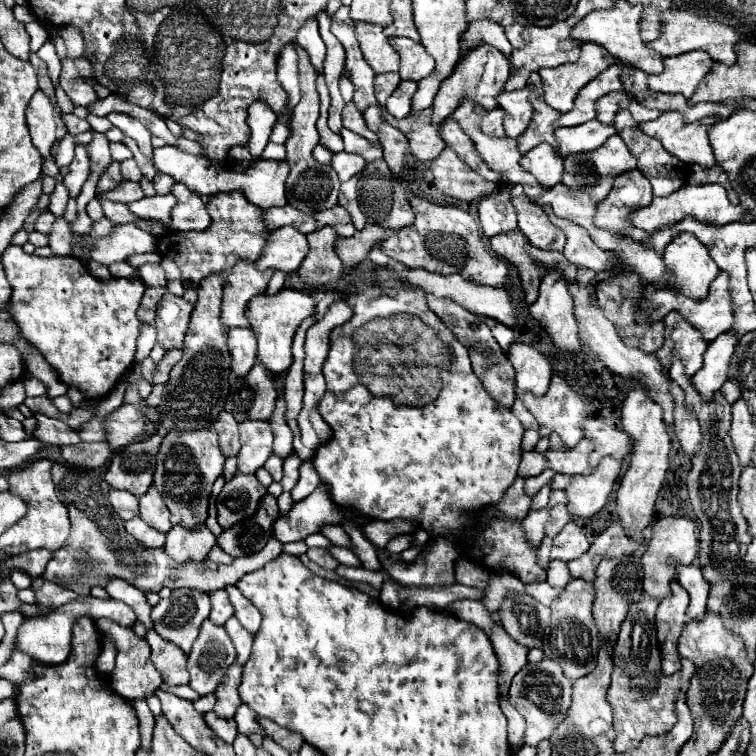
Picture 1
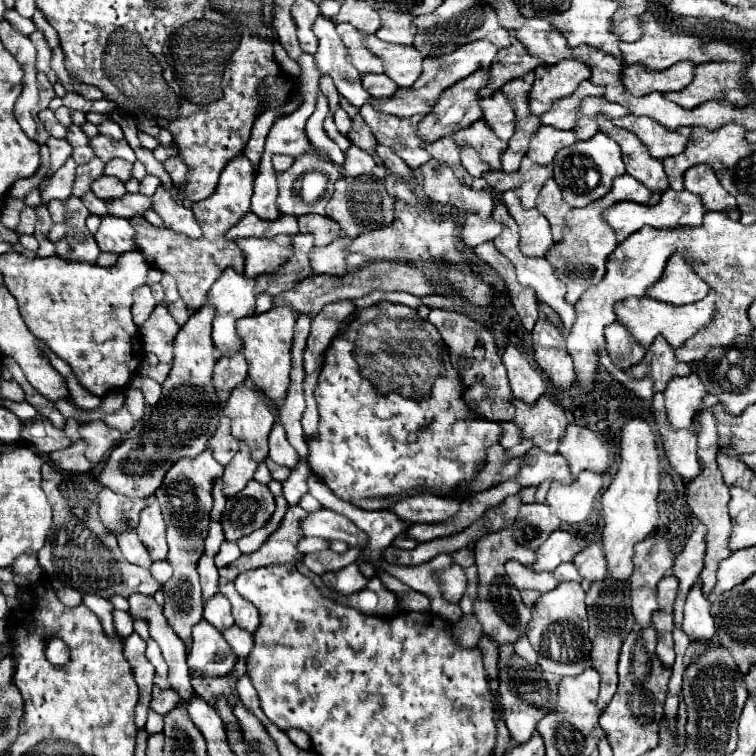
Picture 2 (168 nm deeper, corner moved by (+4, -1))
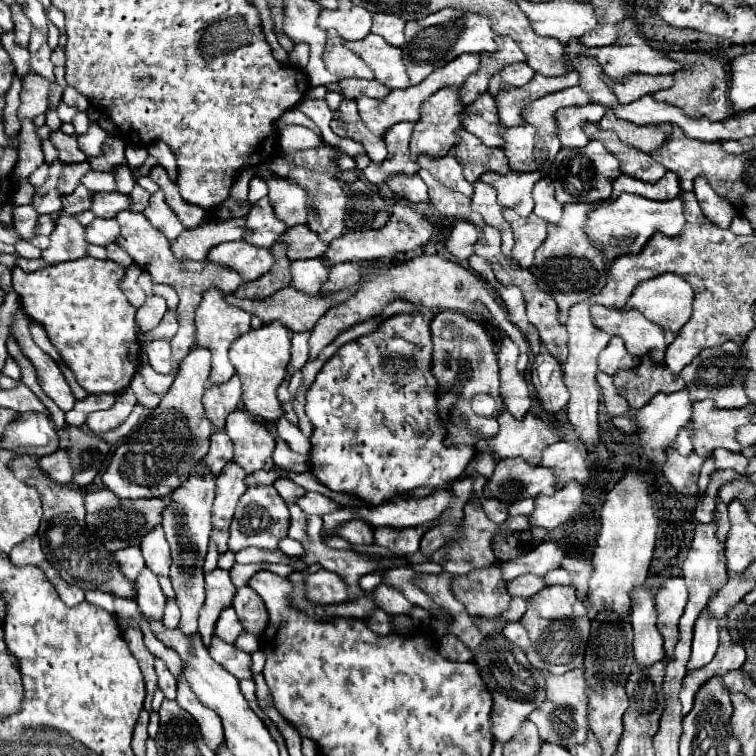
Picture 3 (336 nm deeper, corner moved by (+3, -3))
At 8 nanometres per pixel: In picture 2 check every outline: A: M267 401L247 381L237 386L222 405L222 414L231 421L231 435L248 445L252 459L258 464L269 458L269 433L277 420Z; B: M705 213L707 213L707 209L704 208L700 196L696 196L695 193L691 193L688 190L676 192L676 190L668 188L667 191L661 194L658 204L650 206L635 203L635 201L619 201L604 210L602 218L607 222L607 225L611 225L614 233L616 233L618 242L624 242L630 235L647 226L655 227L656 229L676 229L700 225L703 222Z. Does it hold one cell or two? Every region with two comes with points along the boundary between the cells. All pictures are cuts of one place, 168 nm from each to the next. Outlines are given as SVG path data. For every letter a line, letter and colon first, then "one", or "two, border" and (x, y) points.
A: one
B: one

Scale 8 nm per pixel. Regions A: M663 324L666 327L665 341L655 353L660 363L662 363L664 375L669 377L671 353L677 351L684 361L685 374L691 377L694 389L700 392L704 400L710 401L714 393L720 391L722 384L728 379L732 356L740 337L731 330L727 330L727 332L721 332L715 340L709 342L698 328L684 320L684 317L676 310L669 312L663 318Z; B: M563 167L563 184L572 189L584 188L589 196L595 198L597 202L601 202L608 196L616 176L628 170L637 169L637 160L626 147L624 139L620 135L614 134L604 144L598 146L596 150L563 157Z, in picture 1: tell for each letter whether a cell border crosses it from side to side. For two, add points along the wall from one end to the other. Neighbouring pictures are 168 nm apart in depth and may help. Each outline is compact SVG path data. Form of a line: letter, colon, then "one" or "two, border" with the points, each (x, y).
A: two, border (709, 342), (702, 354), (701, 366), (690, 376)
B: one

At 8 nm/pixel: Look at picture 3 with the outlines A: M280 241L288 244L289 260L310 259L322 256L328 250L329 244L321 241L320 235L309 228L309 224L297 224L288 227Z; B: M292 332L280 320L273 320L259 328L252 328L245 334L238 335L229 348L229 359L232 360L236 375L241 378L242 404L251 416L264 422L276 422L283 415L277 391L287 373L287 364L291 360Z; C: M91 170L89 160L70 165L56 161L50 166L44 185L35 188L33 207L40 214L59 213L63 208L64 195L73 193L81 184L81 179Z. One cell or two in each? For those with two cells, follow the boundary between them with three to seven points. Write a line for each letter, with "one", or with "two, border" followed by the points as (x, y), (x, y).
A: one
B: one
C: two, border (65, 163), (59, 176), (58, 184), (59, 191), (63, 196)

